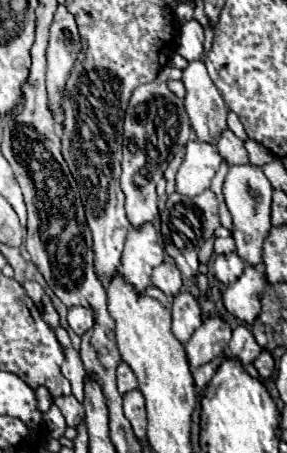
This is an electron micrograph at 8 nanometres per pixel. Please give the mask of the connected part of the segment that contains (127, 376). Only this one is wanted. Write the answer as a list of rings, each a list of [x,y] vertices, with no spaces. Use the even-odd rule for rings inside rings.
[[[120,362],[120,364],[118,364],[116,380],[118,380],[118,392],[120,392],[120,394],[126,394],[126,392],[138,388],[138,380],[136,380],[134,372],[130,370],[130,366],[128,366],[126,362]]]

